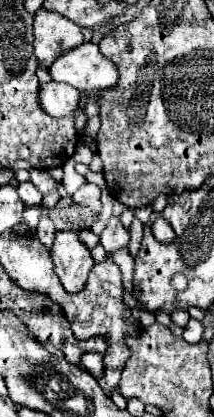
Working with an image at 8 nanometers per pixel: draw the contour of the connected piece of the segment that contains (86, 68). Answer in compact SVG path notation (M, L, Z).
M83 42L79 48L59 56L59 60L51 64L49 74L55 82L67 82L89 94L89 104L86 106L88 119L99 112L93 92L115 86L119 78L115 64L107 60L93 42Z

